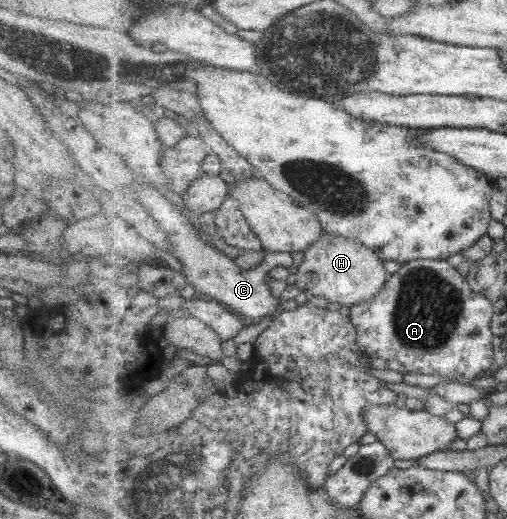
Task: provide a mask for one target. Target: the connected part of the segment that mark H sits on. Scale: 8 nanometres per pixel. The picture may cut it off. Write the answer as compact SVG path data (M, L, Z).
M323 232L322 237L304 250L295 285L308 296L323 296L329 302L352 307L358 302L375 298L384 289L390 276L383 261L362 242Z

